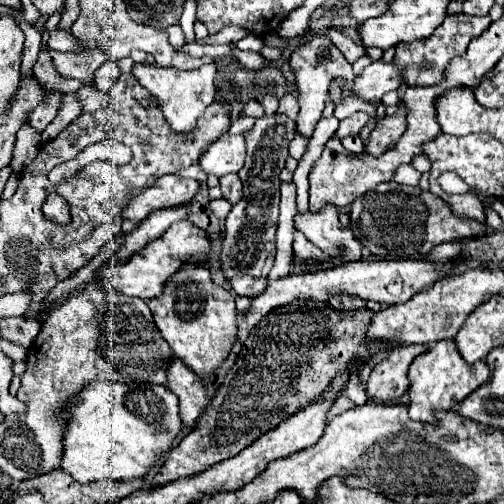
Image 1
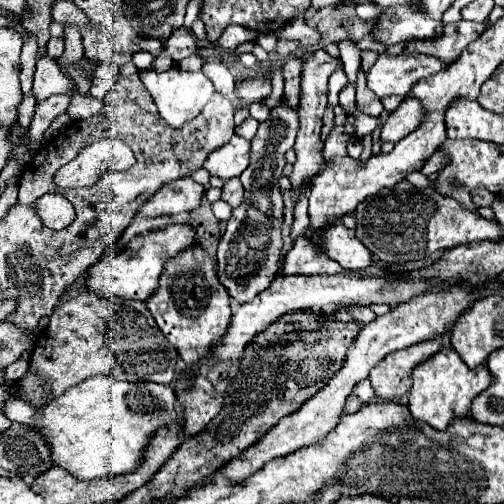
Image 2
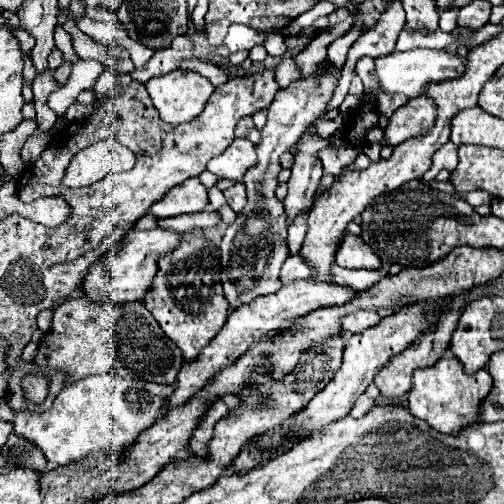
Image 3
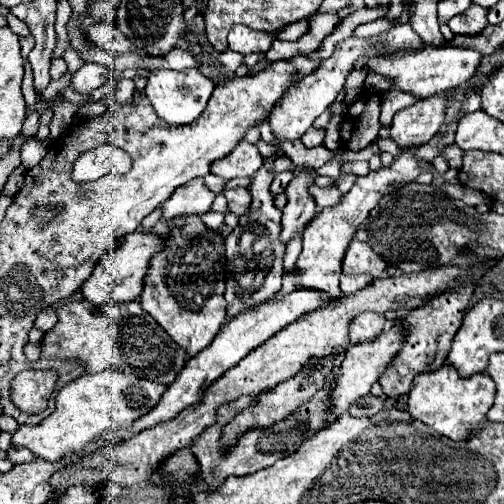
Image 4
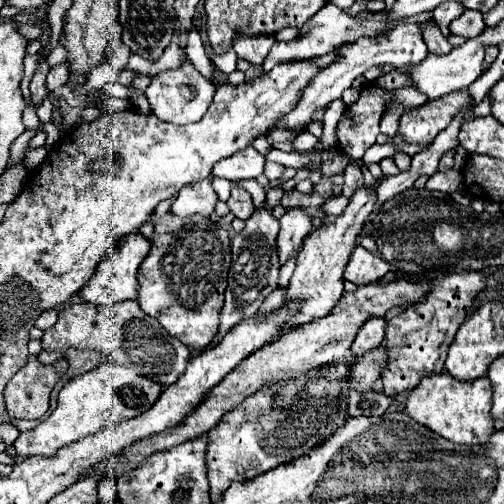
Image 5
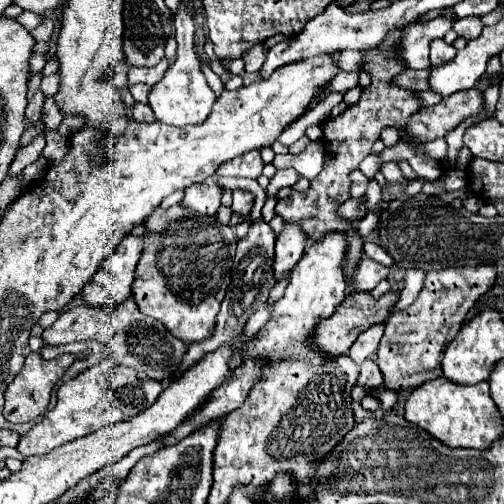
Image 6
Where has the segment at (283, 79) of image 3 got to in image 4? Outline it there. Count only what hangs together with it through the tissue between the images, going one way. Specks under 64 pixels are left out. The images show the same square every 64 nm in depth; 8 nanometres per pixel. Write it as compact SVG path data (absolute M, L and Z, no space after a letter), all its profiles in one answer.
M298 55L287 61L298 68L298 79L302 79L319 68L317 62L309 60L306 56Z

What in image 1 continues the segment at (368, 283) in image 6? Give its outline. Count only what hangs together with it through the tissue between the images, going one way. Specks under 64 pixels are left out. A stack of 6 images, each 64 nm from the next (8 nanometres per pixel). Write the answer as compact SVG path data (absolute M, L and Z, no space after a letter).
M328 204L328 208L322 208L318 214L296 214L296 230L300 230L328 256L338 256L342 262L364 260L362 244L354 238L350 228L340 224L338 210L332 204Z

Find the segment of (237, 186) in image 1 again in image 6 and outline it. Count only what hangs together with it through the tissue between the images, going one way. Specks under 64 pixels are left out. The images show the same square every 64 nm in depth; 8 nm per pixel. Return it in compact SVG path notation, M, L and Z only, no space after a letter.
M234 190L234 202L232 202L232 210L238 214L244 214L246 218L250 216L250 210L254 206L254 194L248 190Z

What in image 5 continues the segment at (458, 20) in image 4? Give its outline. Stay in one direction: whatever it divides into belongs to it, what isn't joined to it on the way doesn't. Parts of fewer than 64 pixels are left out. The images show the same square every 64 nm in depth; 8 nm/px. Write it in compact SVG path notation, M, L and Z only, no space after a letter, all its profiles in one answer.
M466 10L450 24L450 32L464 38L476 38L486 28L482 14L478 10Z

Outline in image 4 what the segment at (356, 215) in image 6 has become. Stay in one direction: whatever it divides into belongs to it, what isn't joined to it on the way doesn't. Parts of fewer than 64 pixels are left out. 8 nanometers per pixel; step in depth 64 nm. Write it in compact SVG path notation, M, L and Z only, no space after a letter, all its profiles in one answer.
M314 184L309 188L309 193L314 197L319 209L336 205L342 196L336 185L322 188Z

